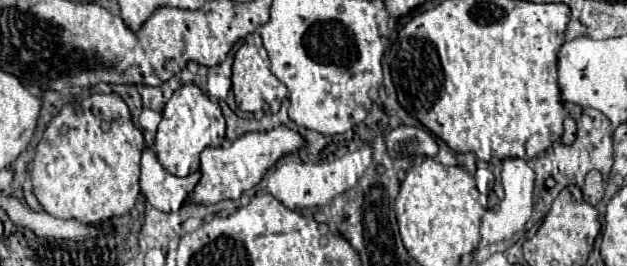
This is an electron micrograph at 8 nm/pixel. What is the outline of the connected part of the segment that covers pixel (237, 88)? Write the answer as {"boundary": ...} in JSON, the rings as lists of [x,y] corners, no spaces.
{"boundary":[[[244,42],[236,52],[232,66],[232,92],[236,96],[236,104],[246,112],[270,112],[276,114],[282,106],[282,100],[288,94],[288,88],[272,74],[268,52],[264,48],[256,48],[252,42]]]}

